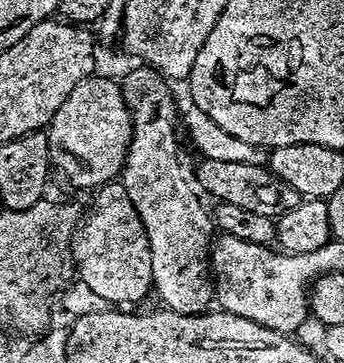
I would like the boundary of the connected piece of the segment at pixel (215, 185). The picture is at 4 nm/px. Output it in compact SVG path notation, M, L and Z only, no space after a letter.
M205 157L197 165L195 181L202 190L206 189L217 203L231 203L231 207L243 207L258 215L274 219L281 217L293 207L299 207L301 196L291 183L283 183L279 175L272 173L265 165L251 163L227 163L223 159Z

